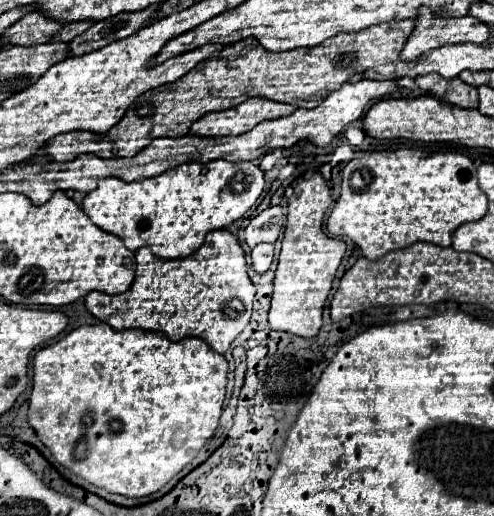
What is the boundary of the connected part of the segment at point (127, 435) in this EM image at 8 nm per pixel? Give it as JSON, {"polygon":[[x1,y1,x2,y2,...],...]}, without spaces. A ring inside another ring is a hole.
{"polygon":[[107,323,83,325,33,357,29,425,55,459,109,493,145,497,177,475,215,433,227,385,227,359,199,337,171,341,143,329,115,331]]}

